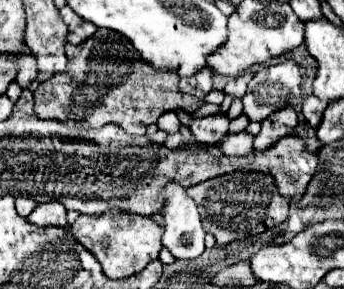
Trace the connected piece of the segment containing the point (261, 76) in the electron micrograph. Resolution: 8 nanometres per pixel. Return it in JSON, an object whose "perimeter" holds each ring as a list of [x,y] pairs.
{"perimeter":[[[292,59],[262,67],[248,83],[248,91],[242,99],[244,113],[252,121],[264,121],[264,117],[290,107],[294,99],[302,97],[302,83],[302,67]]]}

